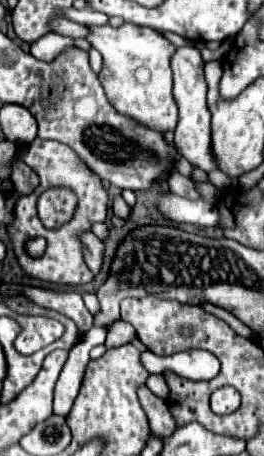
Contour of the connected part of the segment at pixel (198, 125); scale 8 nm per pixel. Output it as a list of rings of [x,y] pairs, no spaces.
[[[183,46],[177,48],[173,58],[171,58],[171,70],[173,70],[173,94],[175,94],[175,102],[179,106],[179,120],[177,120],[177,128],[175,128],[175,144],[177,150],[181,150],[181,154],[195,166],[203,168],[205,172],[215,170],[217,162],[211,156],[209,150],[209,140],[211,140],[211,114],[205,102],[205,94],[207,94],[207,82],[204,76],[204,62],[201,60],[201,54],[195,46]]]

